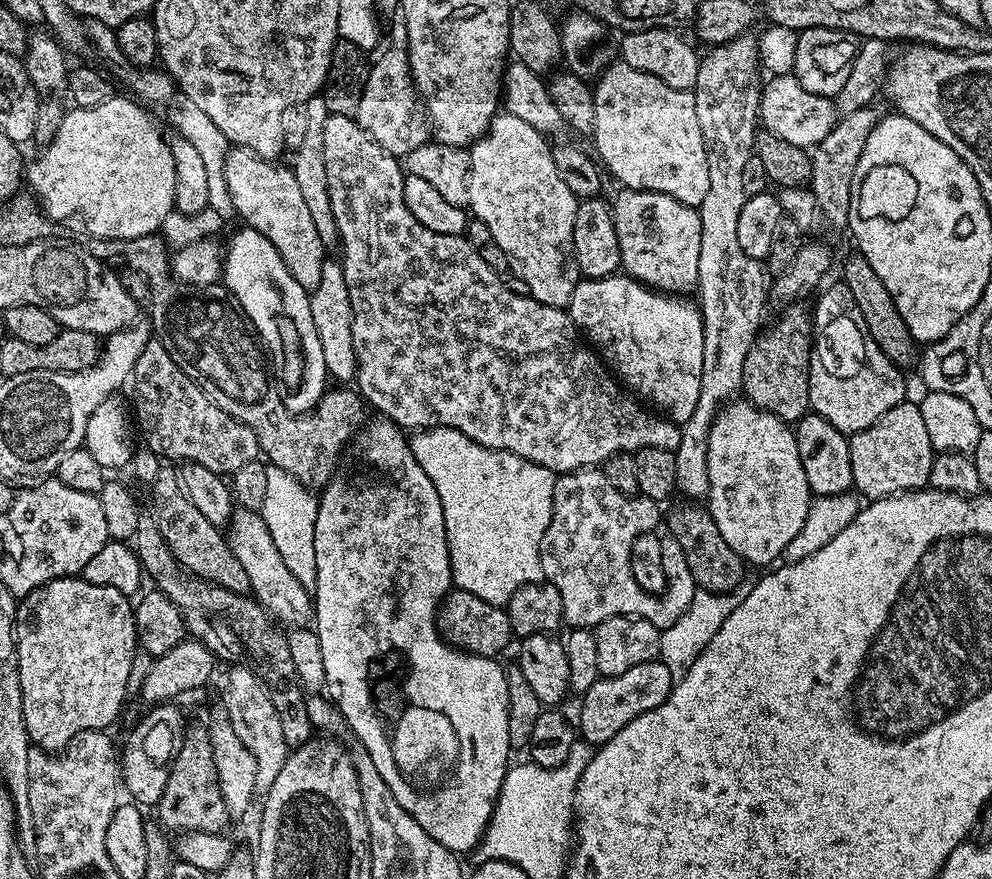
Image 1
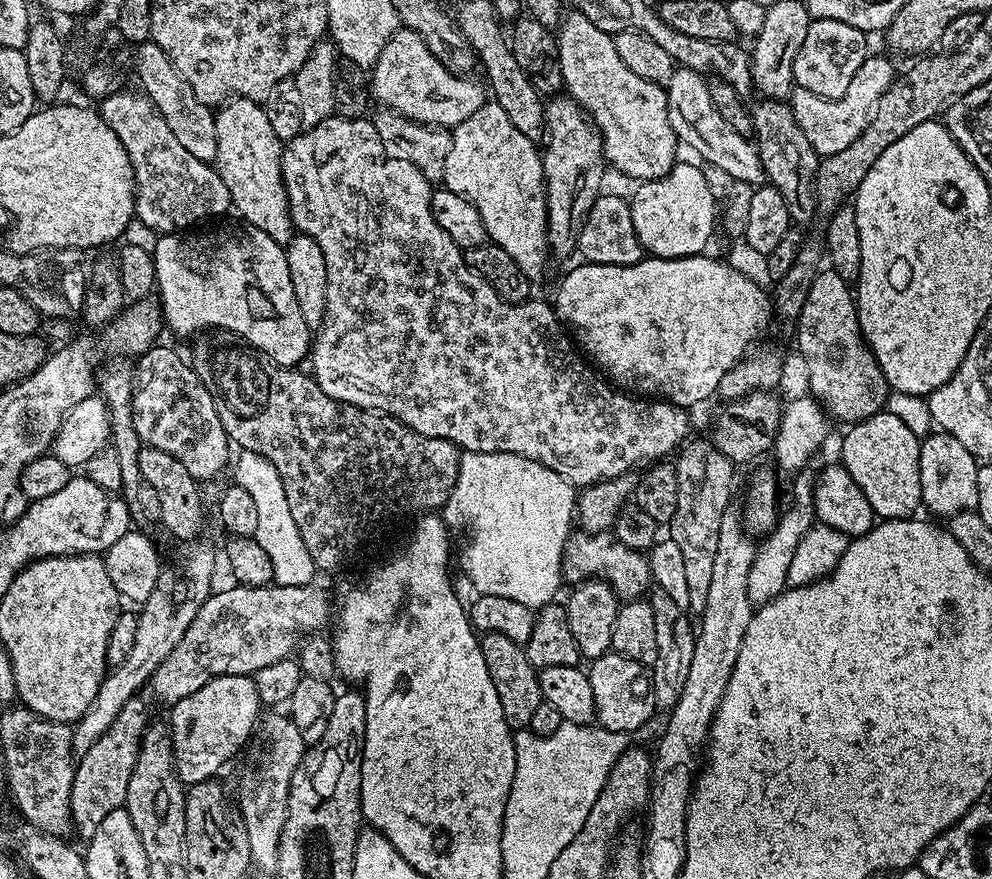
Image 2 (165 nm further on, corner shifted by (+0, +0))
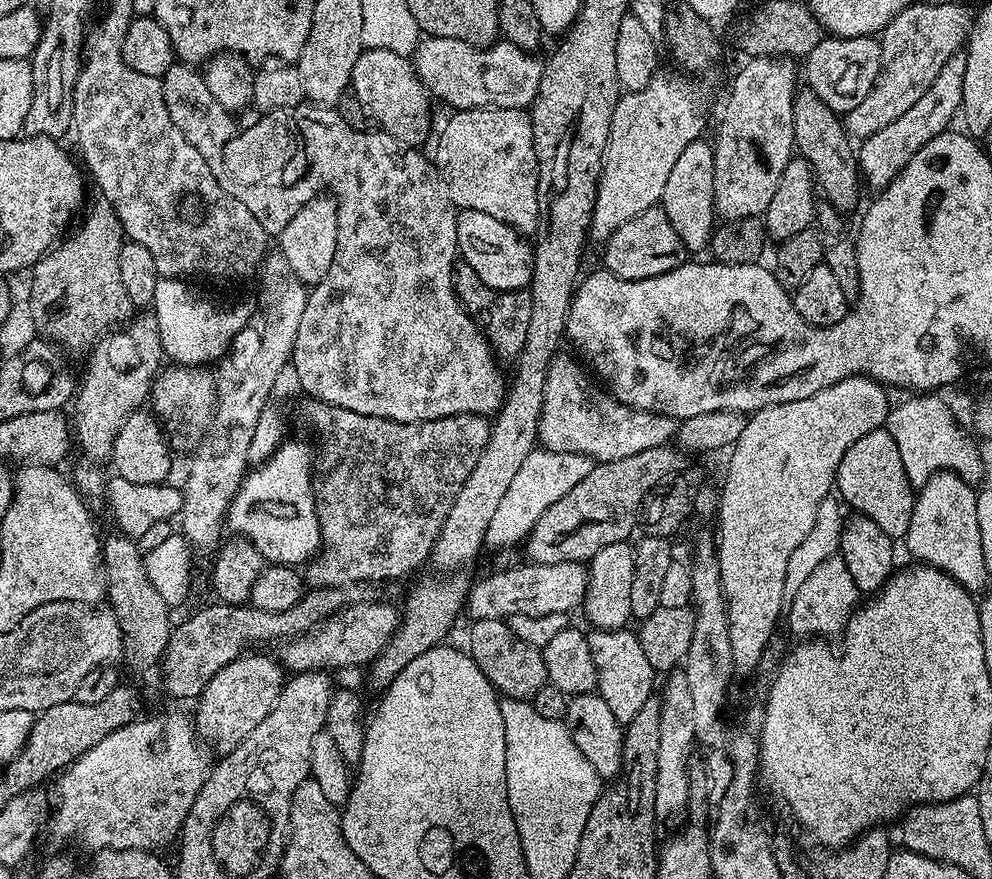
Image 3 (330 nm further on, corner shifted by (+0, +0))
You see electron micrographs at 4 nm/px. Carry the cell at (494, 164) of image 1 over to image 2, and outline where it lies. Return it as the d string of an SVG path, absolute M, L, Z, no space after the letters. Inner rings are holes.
M486 102L466 122L451 129L452 141L450 142L450 154L446 154L446 170L442 181L443 187L454 194L465 196L472 205L482 214L482 222L488 231L488 240L491 243L502 246L514 262L522 270L522 274L529 281L540 280L550 261L550 249L548 247L548 195L544 193L544 162L539 147L522 130L510 122L506 110L495 102Z

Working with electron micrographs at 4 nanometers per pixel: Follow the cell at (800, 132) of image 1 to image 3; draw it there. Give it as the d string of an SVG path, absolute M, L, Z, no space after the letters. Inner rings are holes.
M914 2L902 10L884 28L879 37L880 73L874 86L854 110L846 113L846 131L849 137L862 142L894 122L922 98L934 78L946 66L950 57L961 51L970 27L967 16L956 4L920 4Z

